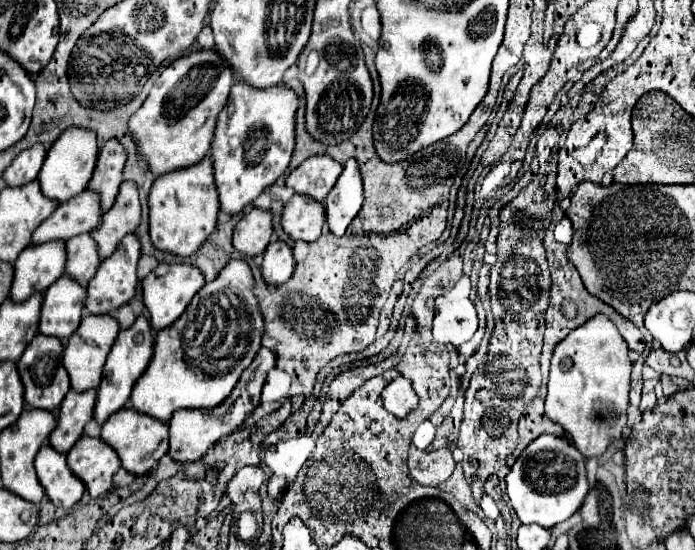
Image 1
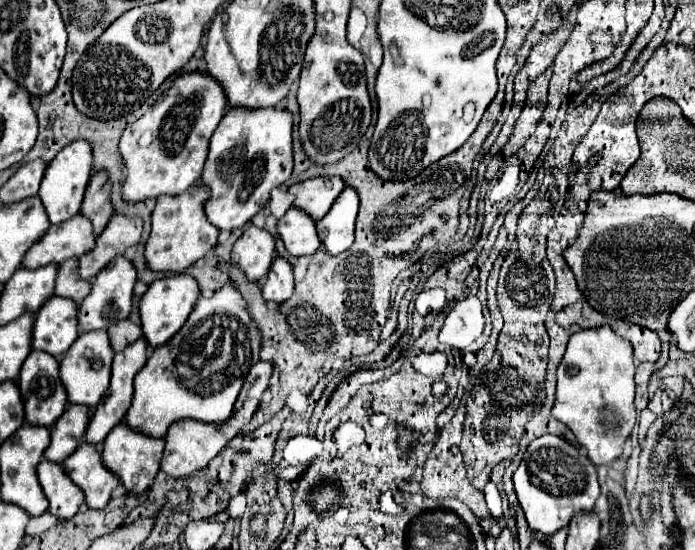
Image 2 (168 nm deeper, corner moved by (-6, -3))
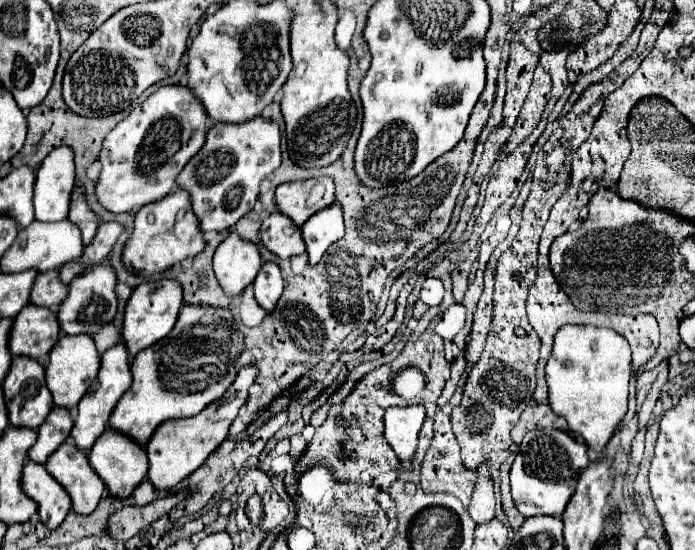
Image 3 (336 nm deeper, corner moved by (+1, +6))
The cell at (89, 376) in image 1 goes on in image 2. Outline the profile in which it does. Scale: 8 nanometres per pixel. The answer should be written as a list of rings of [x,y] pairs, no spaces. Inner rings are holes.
[[[89,331],[87,335],[81,333],[61,361],[61,381],[67,389],[69,403],[95,407],[103,399],[109,387],[111,361],[113,361],[113,347],[111,347],[107,331]]]

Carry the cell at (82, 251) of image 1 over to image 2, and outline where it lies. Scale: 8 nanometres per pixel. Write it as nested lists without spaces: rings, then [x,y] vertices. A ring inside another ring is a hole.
[[[67,259],[67,263],[59,265],[55,295],[71,297],[73,301],[81,303],[89,291],[91,291],[91,281],[79,279],[79,259]]]

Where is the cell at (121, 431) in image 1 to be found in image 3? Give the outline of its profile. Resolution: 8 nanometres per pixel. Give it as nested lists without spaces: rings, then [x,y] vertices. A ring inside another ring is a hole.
[[[106,430],[96,444],[92,446],[90,454],[88,454],[90,466],[92,470],[102,478],[102,482],[106,482],[106,488],[110,492],[110,496],[114,498],[128,498],[134,488],[146,478],[146,470],[148,470],[148,458],[146,458],[146,450],[142,446],[138,446],[134,440],[130,442],[128,436],[124,434],[116,434],[112,430]]]

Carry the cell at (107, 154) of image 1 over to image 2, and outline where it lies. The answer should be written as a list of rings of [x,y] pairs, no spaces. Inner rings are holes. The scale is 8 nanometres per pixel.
[[[95,171],[89,187],[85,191],[85,199],[81,211],[91,219],[95,235],[99,235],[113,215],[111,207],[111,183],[107,183],[107,175],[103,171]]]

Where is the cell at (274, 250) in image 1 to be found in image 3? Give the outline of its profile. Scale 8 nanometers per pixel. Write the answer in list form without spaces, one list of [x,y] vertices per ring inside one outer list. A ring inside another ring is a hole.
[[[266,262],[254,280],[256,302],[270,314],[276,308],[276,302],[278,302],[282,290],[284,290],[284,286],[282,286],[282,274],[280,274],[278,264]]]

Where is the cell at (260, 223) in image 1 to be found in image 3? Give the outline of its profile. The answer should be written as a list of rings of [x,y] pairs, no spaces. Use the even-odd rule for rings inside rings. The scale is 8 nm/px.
[[[230,232],[214,252],[214,274],[228,296],[242,294],[246,286],[254,282],[260,266],[258,248],[242,240],[236,232]]]

